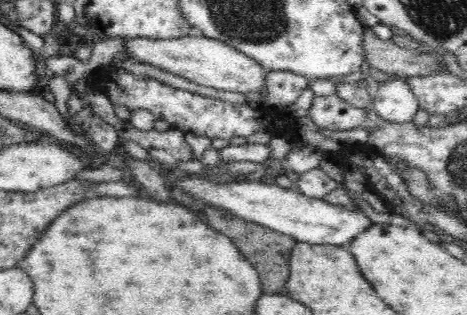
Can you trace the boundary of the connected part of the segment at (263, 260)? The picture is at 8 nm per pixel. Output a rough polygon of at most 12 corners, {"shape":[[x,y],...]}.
{"shape":[[210,205],[203,218],[226,233],[262,276],[283,295],[298,241]]}

